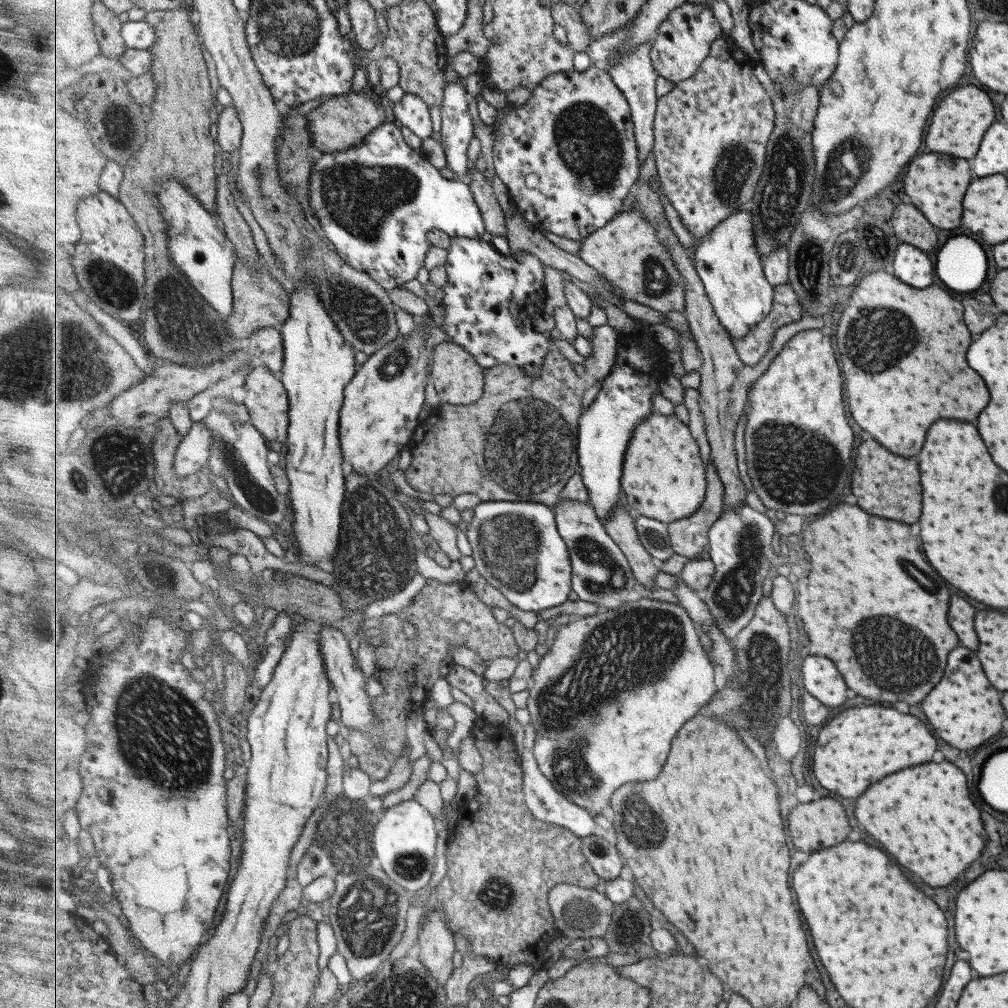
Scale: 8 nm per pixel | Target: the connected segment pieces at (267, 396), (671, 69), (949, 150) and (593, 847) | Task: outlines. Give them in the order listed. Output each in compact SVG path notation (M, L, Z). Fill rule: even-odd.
M257 363L244 379L242 385L244 403L247 405L253 423L270 442L286 442L290 425L290 396L282 379L277 378L269 367Z
M683 3L683 6L670 12L669 18L659 27L650 54L652 63L660 76L673 83L689 80L696 76L696 72L712 52L712 44L722 36L723 28L710 7L703 3Z
M965 86L947 94L931 114L931 122L925 134L925 146L931 152L943 152L957 158L971 158L977 152L983 132L995 120L993 104L985 92L975 86Z
M589 835L582 838L582 849L601 881L616 879L624 874L625 862L618 846L607 838Z

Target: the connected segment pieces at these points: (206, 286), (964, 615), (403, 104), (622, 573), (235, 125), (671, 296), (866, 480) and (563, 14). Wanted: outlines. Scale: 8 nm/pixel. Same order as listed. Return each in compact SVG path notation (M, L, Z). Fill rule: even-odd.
M171 178L163 182L159 207L169 225L169 251L172 262L217 313L229 317L235 310L232 280L237 253L226 235L223 220L209 212L181 182Z
M957 596L949 598L947 622L953 628L953 632L957 634L961 646L965 646L969 650L977 650L977 636L973 632L973 608L965 600L961 600Z
M405 94L390 109L391 118L409 128L421 140L433 136L433 120L428 102L416 94Z
M563 499L556 503L556 521L561 536L568 543L572 556L572 589L580 600L592 602L601 608L616 609L635 598L634 590L640 584L626 554L607 532L596 508L589 502Z
M225 107L216 115L217 141L222 146L224 155L239 152L244 138L244 126L240 119L237 107Z
M641 210L625 211L597 230L583 240L578 255L612 284L613 294L661 313L685 311L686 278L676 265L672 252L657 238L655 225L645 218Z
M865 440L857 446L857 466L853 466L851 494L859 506L869 506L869 514L877 514L889 520L913 524L919 518L919 470L917 462L895 456L881 448L875 440ZM857 482L857 488L855 488ZM883 500L883 502L879 502ZM895 500L895 502L893 502Z
M562 3L552 5L552 15L567 32L567 38L575 52L588 52L589 45L597 40L584 23L582 13L577 12L573 6Z

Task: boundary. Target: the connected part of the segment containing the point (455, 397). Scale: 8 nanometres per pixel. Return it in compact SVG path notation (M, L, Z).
M451 341L439 344L433 349L432 361L431 380L443 403L469 405L484 396L486 370L464 346Z

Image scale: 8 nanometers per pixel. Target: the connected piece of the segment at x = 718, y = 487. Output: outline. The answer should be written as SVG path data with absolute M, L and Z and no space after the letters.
M712 458L707 465L708 494L694 518L670 523L669 532L677 554L693 558L707 550L710 530L724 514L725 485Z

